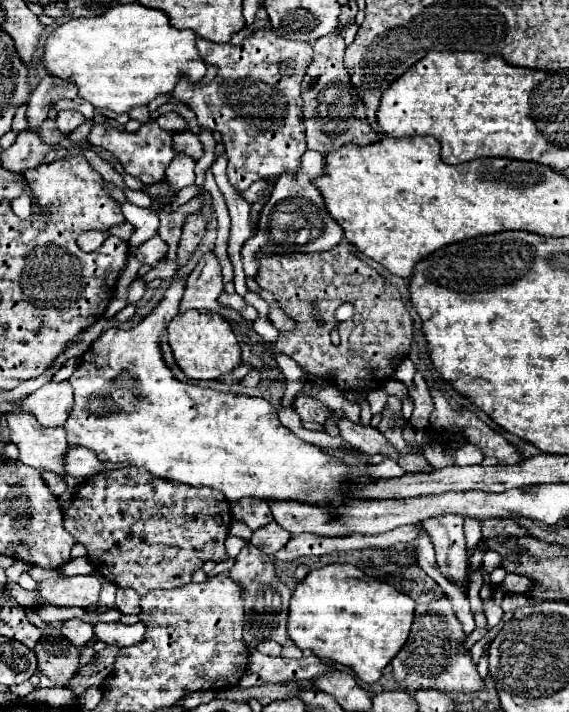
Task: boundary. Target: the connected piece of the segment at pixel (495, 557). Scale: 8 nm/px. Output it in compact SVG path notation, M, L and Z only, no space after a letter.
M487 551L483 557L483 567L487 573L491 573L500 565L501 556L496 551Z

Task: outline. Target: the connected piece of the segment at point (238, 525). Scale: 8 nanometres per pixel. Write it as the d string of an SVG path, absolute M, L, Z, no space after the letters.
M233 521L233 523L231 523L231 529L229 529L229 535L241 537L245 543L249 543L249 539L251 539L251 529L249 529L245 523L241 523L241 521Z

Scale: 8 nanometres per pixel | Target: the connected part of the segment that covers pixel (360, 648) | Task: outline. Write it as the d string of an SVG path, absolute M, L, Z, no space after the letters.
M325 565L309 571L309 575L301 583L297 583L291 597L287 633L301 651L309 649L319 659L331 659L339 665L351 667L361 681L375 683L381 677L385 665L405 645L411 631L413 615L415 615L415 601L409 595L397 591L395 587L369 579L355 565Z

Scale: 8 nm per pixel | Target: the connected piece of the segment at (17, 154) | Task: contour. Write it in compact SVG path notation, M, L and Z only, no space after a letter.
M23 131L17 135L15 143L1 153L1 163L13 173L23 173L25 169L41 165L47 151L49 145L45 145L37 133Z

